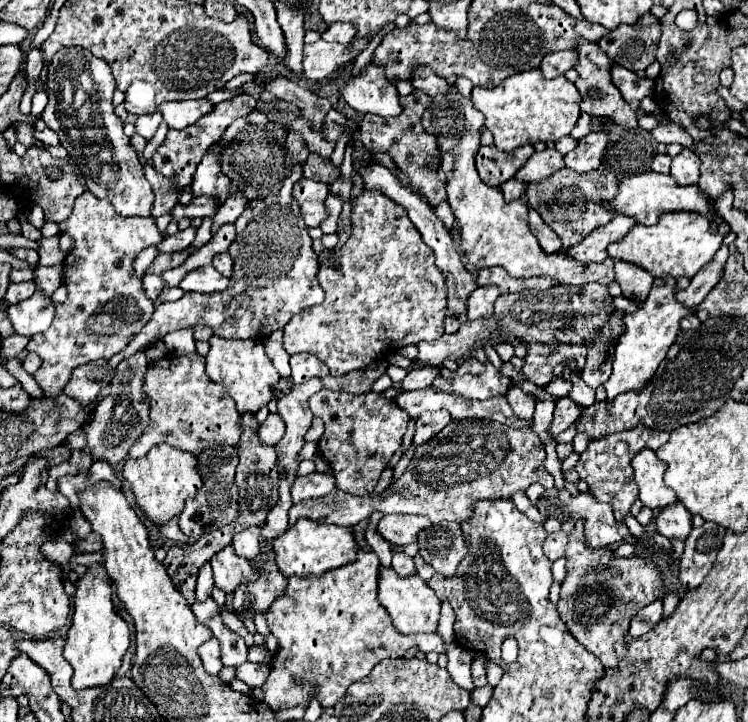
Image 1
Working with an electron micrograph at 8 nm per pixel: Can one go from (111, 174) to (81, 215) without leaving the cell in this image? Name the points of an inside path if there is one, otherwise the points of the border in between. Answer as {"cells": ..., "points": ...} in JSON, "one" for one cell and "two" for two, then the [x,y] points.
{"cells":"two","points":[[86,190],[94,194],[96,198],[110,201],[111,205],[114,206],[115,213],[120,216],[153,218]]}

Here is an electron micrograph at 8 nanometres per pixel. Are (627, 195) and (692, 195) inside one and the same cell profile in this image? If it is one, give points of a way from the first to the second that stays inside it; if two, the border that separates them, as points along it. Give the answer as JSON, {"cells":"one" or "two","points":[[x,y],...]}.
{"cells":"one","points":[[630,192]]}

